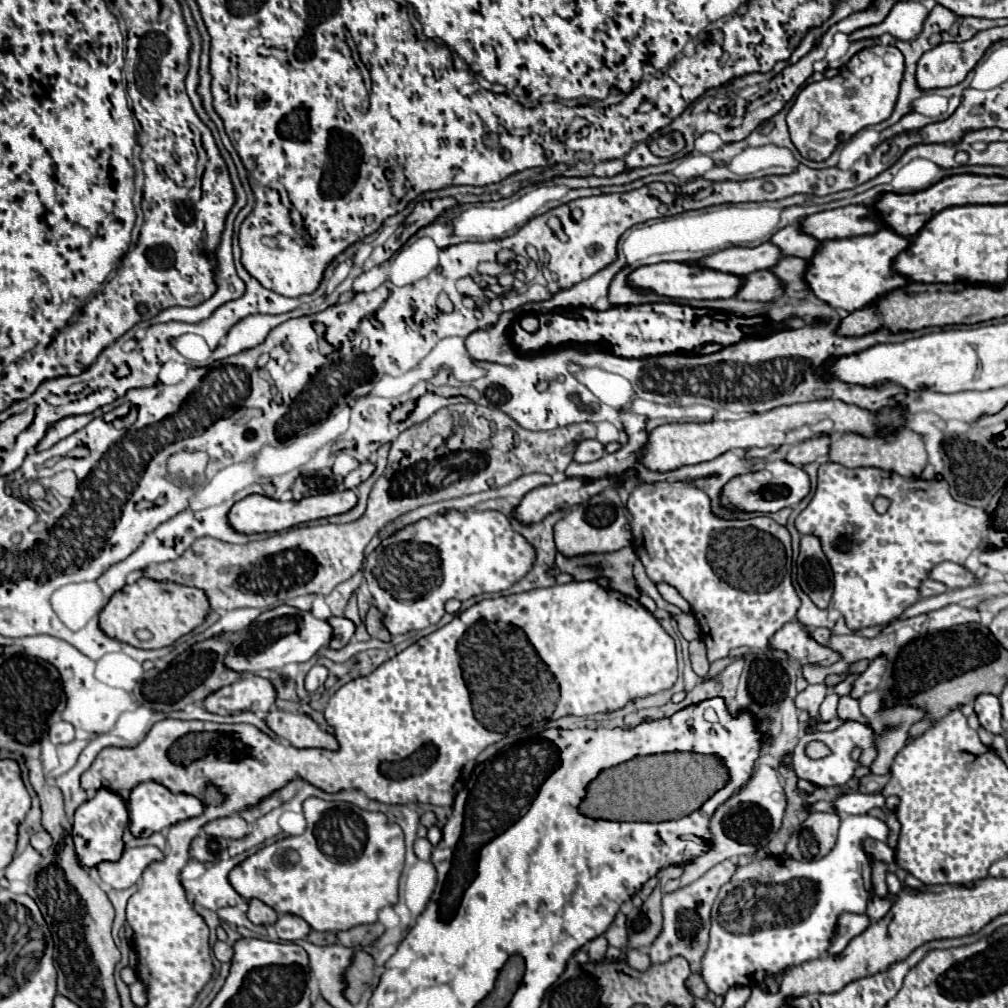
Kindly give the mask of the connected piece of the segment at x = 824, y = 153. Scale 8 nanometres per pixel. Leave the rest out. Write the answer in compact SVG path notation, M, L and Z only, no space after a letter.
M873 45L867 49L861 49L859 53L855 53L847 65L843 65L835 77L831 79L821 79L817 83L805 85L793 107L787 113L787 125L791 131L791 139L795 143L795 147L799 149L799 153L805 159L813 159L813 161L823 161L827 159L833 149L845 141L849 141L857 131L861 131L863 127L875 125L885 121L897 101L899 95L899 83L903 79L903 53L893 47L893 45Z

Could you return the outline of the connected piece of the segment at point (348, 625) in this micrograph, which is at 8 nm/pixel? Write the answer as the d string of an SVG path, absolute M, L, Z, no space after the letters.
M329 617L327 623L333 629L333 637L329 641L329 649L341 649L353 639L355 625L349 619L345 619L345 617Z

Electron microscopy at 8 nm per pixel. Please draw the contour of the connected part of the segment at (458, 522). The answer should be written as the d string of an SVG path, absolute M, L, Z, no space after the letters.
M457 511L423 517L379 543L365 561L365 581L391 635L425 629L445 615L445 601L509 589L535 563L533 545L499 511Z

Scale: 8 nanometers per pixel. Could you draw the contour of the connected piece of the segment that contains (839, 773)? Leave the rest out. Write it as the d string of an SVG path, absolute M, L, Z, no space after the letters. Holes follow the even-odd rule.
M845 721L837 731L831 731L831 733L809 733L809 735L803 735L799 739L799 743L795 745L795 751L793 751L793 765L795 765L795 773L801 777L801 779L807 779L811 781L813 785L819 785L819 787L831 787L831 785L845 785L851 777L853 777L853 771L857 765L871 765L871 761L875 759L877 751L875 751L875 733L861 725L861 723L855 723L855 721ZM811 741L821 741L825 743L829 749L831 749L831 755L827 757L821 757L821 759L809 759L805 755L805 747L811 743ZM855 747L861 747L863 753L861 753L861 759L859 763L851 759L851 751Z

